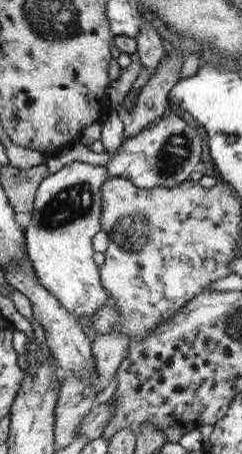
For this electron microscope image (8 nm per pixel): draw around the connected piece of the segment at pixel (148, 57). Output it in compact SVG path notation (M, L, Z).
M142 18L141 27L134 37L137 44L136 51L139 54L140 64L149 72L149 76L155 71L155 66L160 62L162 55L162 43L154 26Z

